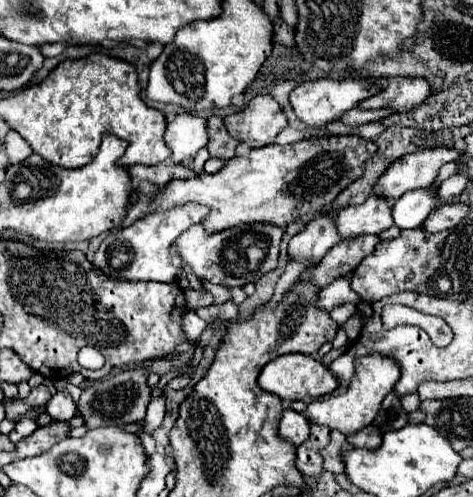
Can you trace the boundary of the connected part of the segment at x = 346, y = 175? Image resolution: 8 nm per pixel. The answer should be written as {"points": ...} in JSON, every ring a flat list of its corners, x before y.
{"points":[[356,134,320,136,294,144,268,144,250,150,248,156,230,158,216,174,202,174,190,180,174,180,162,190,160,208,178,206,182,202,198,202,210,208,204,226,208,232,220,232,248,222,270,222,288,226,302,212,318,212,362,174,362,166,372,158,374,142]]}

